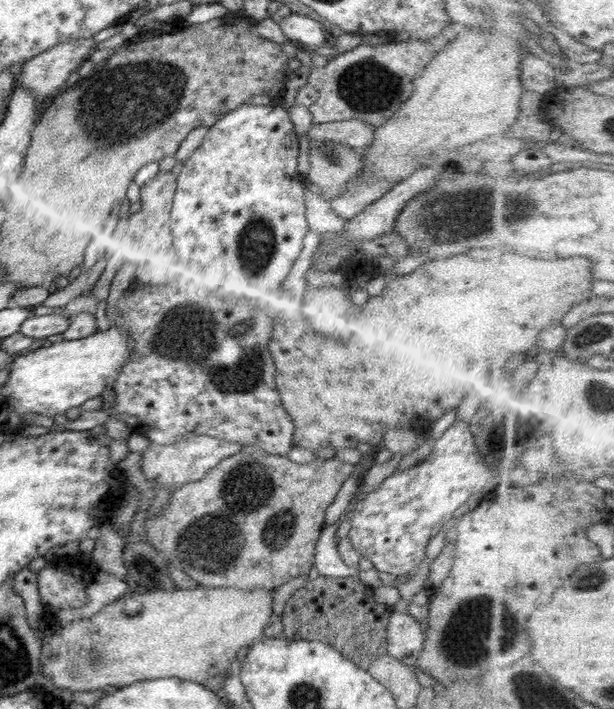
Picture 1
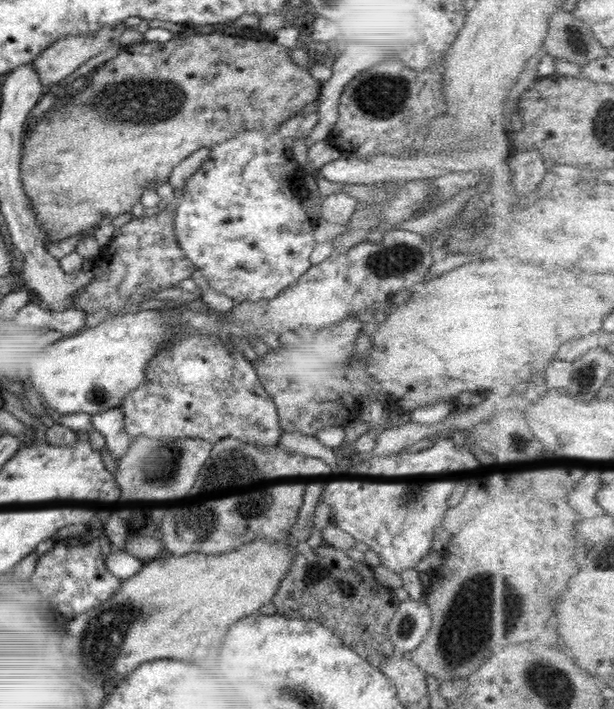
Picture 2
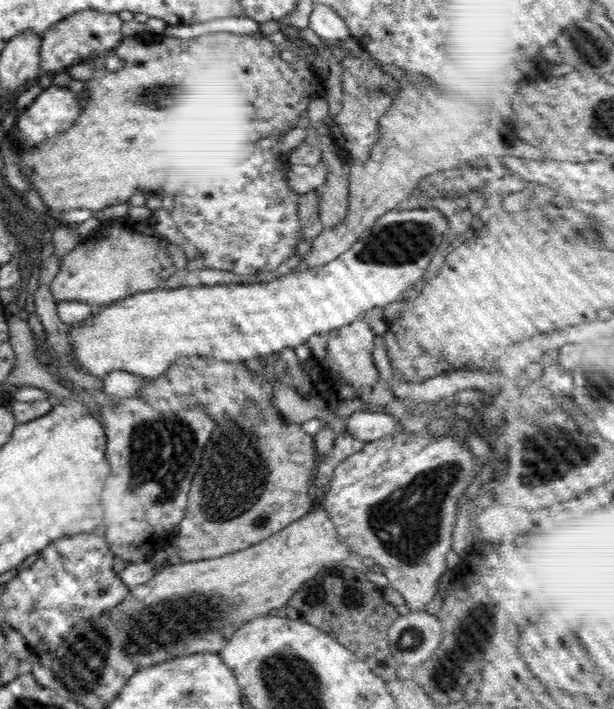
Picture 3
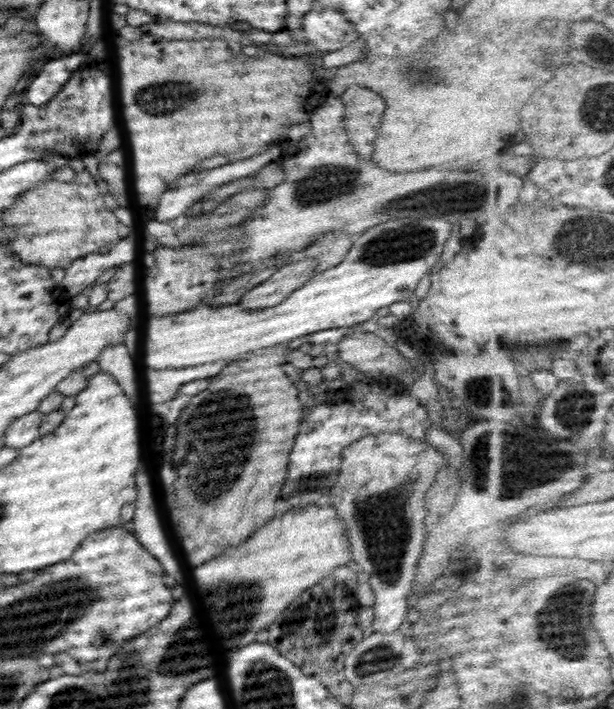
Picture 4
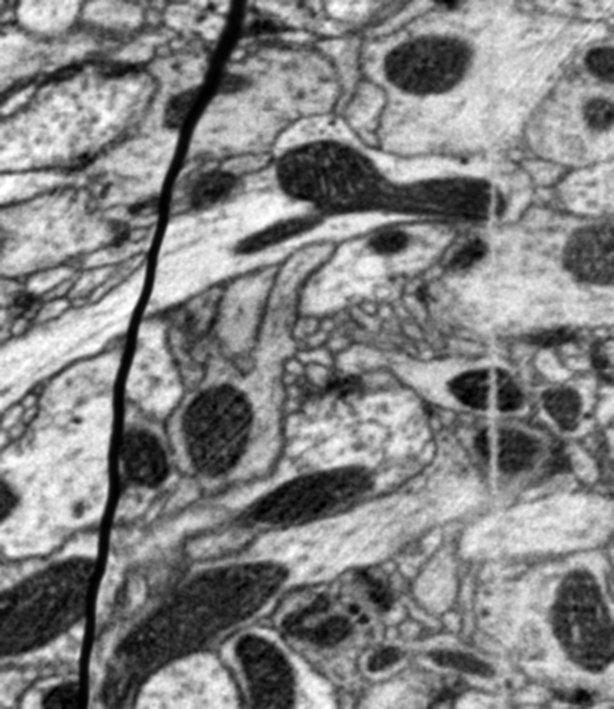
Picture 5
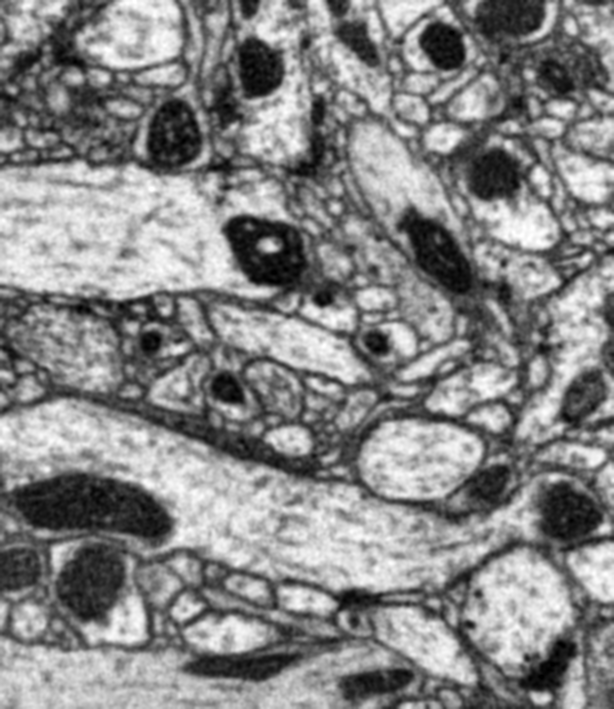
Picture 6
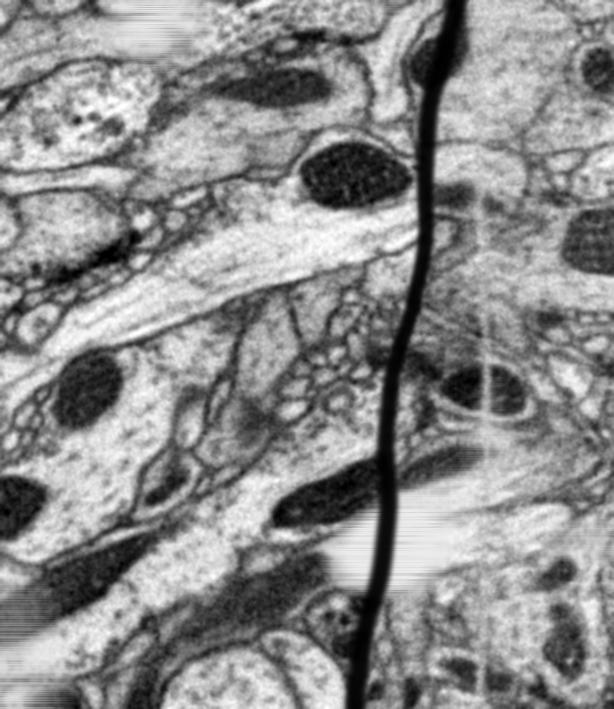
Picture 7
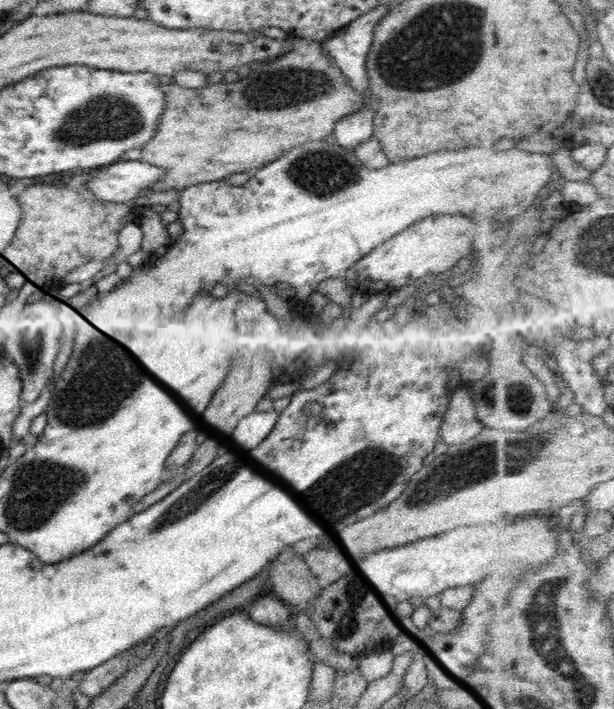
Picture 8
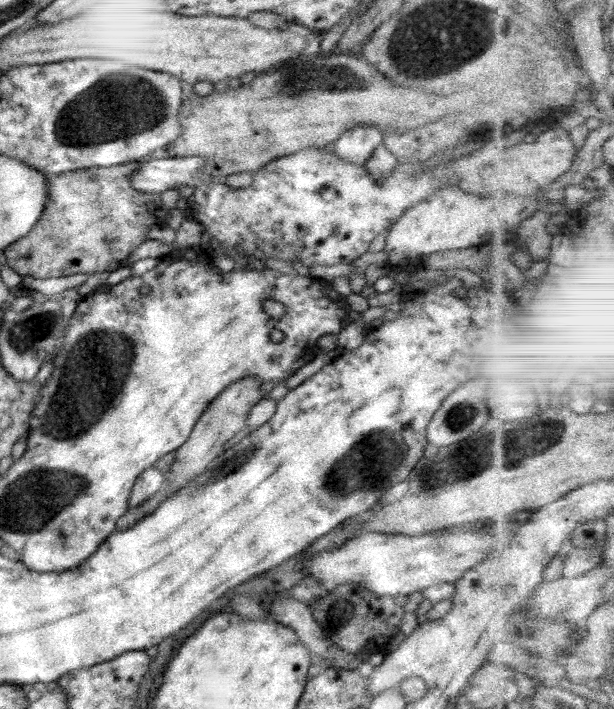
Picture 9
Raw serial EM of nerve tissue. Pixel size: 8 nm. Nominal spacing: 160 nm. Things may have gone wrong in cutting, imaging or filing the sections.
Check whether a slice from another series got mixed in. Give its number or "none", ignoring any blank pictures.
6

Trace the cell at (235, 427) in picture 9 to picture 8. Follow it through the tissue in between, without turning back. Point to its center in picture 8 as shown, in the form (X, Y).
(248, 380)

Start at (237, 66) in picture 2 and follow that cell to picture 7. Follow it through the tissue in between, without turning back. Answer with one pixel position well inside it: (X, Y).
(215, 122)

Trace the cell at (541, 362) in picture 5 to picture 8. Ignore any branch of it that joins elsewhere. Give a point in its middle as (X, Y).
(575, 359)

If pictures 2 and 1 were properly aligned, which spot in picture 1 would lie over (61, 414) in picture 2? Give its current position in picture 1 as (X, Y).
(66, 400)

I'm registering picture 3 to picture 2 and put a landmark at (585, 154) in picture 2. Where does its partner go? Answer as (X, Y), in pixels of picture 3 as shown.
(581, 147)

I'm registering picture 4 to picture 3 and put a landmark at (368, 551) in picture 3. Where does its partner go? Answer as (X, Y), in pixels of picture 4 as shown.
(348, 553)

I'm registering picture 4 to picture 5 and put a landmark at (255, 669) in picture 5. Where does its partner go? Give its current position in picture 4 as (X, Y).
(257, 686)

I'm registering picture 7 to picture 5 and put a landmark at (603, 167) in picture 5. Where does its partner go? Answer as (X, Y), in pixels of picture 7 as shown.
(596, 158)

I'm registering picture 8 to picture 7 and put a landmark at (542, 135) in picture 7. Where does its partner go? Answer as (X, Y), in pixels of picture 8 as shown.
(546, 141)

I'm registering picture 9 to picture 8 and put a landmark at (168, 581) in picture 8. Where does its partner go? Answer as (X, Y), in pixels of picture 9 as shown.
(152, 591)

